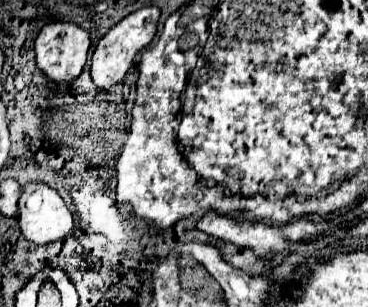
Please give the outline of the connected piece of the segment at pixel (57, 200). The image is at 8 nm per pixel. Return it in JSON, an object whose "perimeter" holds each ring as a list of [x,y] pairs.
{"perimeter":[[[31,181],[23,187],[18,201],[18,225],[25,239],[45,245],[71,233],[73,215],[55,189],[43,181]]]}

